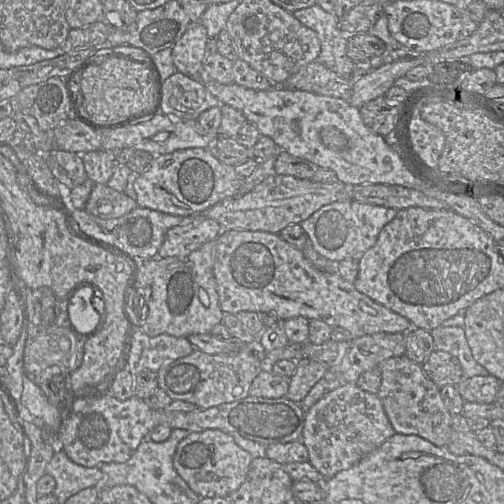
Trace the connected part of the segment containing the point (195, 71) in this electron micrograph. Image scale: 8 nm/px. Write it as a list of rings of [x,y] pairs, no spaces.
[[[201,22],[190,27],[172,47],[176,69],[191,78],[199,78],[206,58],[208,36]]]

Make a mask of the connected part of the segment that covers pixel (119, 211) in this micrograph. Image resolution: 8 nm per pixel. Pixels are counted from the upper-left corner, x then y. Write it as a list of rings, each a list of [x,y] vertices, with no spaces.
[[[108,184],[93,185],[85,210],[104,219],[119,218],[131,212],[137,203],[123,191],[117,191]]]

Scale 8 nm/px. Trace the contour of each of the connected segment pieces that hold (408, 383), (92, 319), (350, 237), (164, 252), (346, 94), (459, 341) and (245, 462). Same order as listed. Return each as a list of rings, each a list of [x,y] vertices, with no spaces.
[[[404,355],[383,361],[379,369],[382,382],[377,396],[395,432],[418,435],[436,446],[447,447],[451,437],[452,415],[443,402],[440,388],[427,377],[422,366]]]
[[[82,287],[73,291],[68,298],[68,316],[71,321],[73,331],[77,335],[90,334],[101,324],[101,306],[97,303],[91,303],[86,298],[86,293],[91,293],[92,288],[82,289]]]
[[[336,201],[325,205],[300,223],[314,249],[326,259],[339,263],[345,259],[358,261],[372,248],[382,228],[399,210],[356,201]]]
[[[204,215],[194,217],[188,224],[170,228],[158,250],[159,258],[187,256],[203,244],[215,240],[223,231],[215,220]]]
[[[317,61],[301,68],[280,86],[289,90],[301,90],[336,97],[345,101],[350,101],[352,95],[351,79],[341,77]]]
[[[459,312],[433,329],[430,333],[435,348],[458,358],[462,367],[462,379],[490,375],[484,367],[475,361],[472,355],[463,329],[464,322],[464,312]]]
[[[207,429],[191,432],[177,446],[173,465],[181,478],[201,498],[225,497],[236,491],[245,481],[253,458],[249,452],[241,448],[232,435],[219,429]]]

